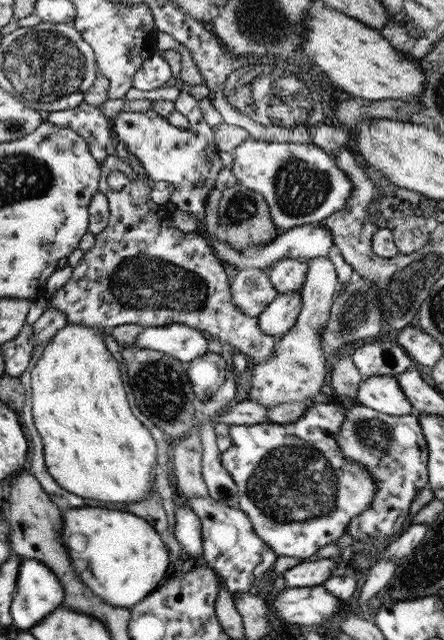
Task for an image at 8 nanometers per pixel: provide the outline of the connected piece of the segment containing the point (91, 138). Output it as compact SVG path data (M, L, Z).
M85 100L75 108L51 111L47 115L47 122L69 127L82 135L89 146L89 152L99 162L107 157L107 144L112 139L107 121L99 107L87 104Z

